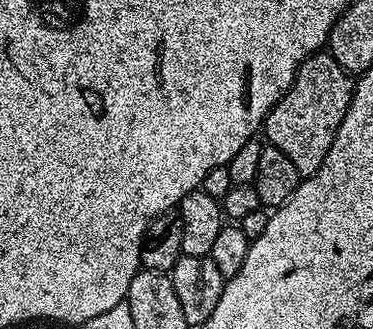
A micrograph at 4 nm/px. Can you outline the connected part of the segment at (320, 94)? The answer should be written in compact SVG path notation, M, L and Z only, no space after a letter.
M311 55L302 61L290 89L272 106L264 119L262 135L267 146L282 149L302 177L314 174L322 165L326 153L330 153L330 145L334 145L338 125L342 125L342 117L346 117L353 94L353 76L344 71L332 55Z

